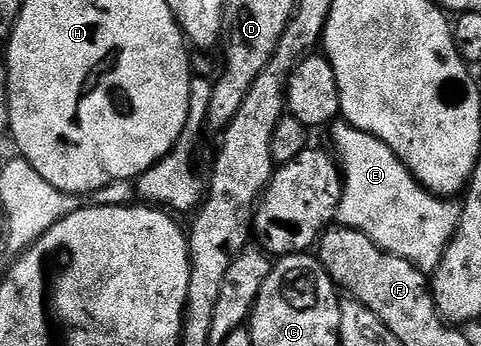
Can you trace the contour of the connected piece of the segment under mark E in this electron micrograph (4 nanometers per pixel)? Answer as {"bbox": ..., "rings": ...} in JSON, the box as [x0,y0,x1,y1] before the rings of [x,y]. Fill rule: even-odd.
{"bbox":[330,122,462,273],"rings":[[[345,122],[335,123],[330,130],[330,140],[335,148],[333,151],[336,153],[336,159],[344,177],[342,201],[338,207],[337,219],[345,227],[360,230],[365,236],[372,238],[372,242],[388,254],[396,254],[412,262],[424,273],[435,272],[444,258],[446,247],[450,245],[450,240],[454,237],[454,231],[458,228],[462,217],[461,203],[450,198],[436,196],[427,188],[422,187],[418,179],[398,161],[396,154],[392,154],[387,144],[380,142],[372,134],[364,134]]]}

